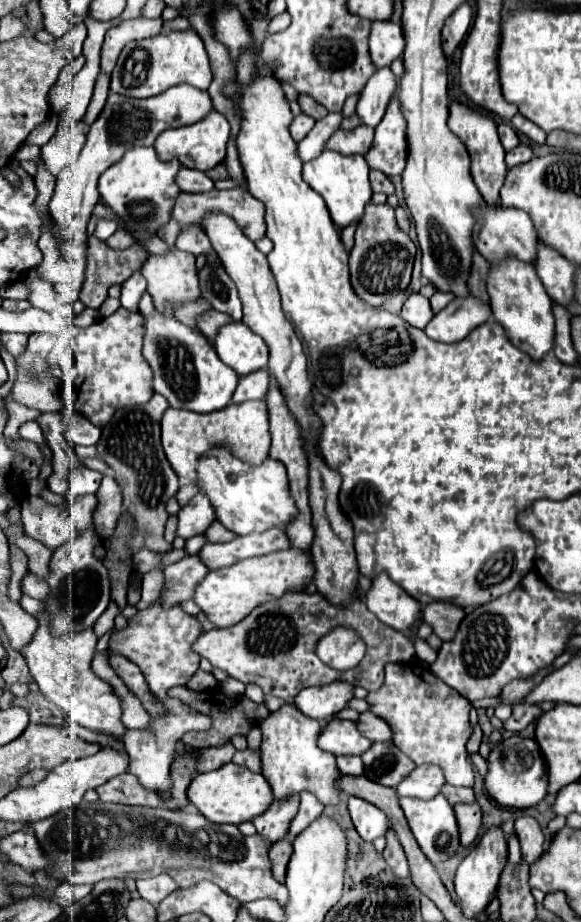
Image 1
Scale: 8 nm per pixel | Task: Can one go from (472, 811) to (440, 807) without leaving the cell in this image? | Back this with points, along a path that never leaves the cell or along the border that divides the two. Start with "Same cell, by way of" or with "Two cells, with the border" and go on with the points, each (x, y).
Two cells, with the border (453, 805), (454, 812), (456, 813), (458, 819), (461, 847), (463, 849)

